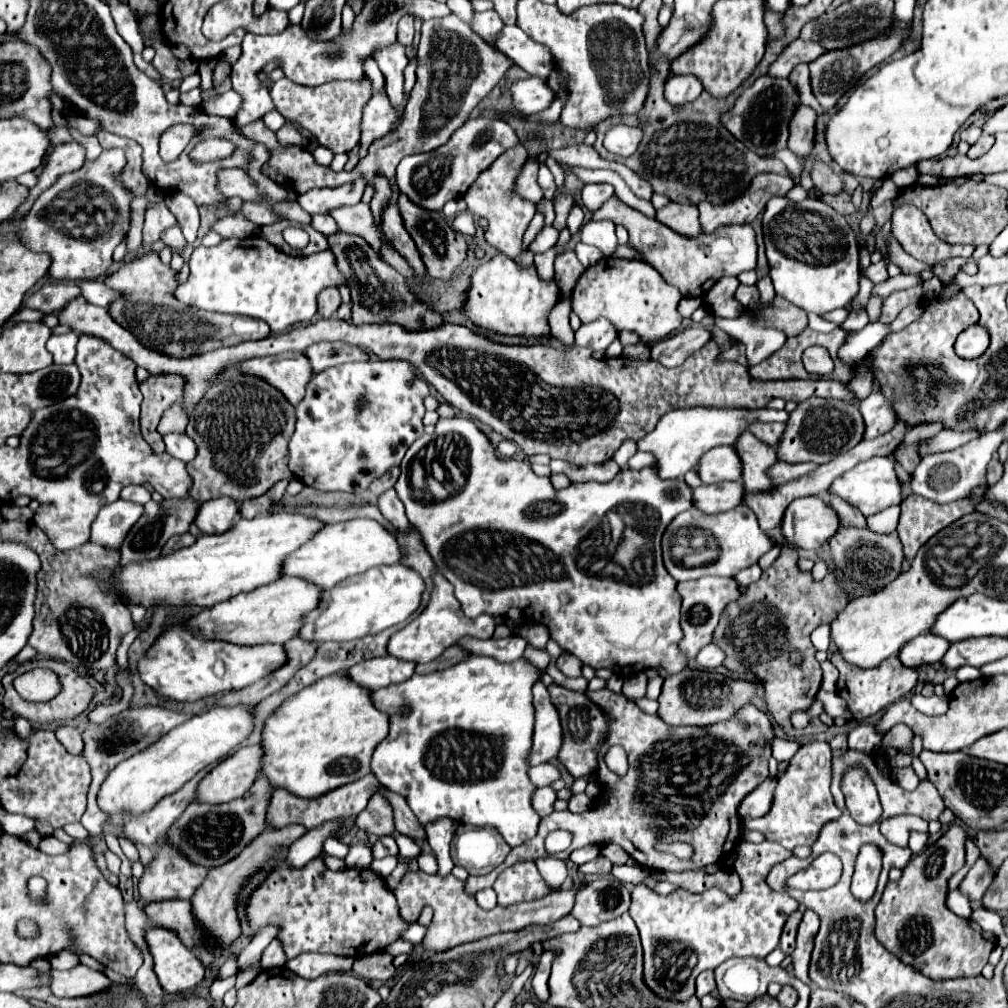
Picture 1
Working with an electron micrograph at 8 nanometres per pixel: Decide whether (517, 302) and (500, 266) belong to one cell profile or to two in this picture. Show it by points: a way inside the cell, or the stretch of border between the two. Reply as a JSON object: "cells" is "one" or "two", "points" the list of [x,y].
{"cells":"one","points":[[508,284]]}

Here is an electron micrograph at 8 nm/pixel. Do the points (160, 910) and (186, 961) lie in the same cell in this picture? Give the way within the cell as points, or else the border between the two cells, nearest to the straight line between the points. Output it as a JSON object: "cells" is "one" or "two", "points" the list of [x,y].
{"cells":"two","points":[[152,926],[172,929],[179,934],[179,937],[181,937],[187,947],[192,948]]}

